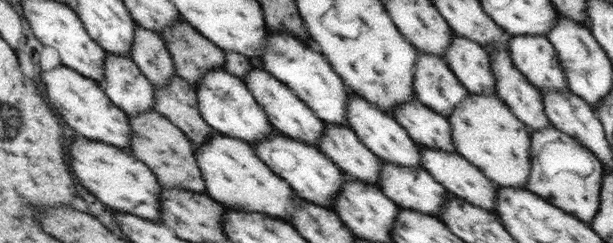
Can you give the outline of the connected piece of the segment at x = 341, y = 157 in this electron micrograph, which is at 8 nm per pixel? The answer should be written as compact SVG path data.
M326 124L318 148L345 176L379 188L381 159L373 154L349 127Z

